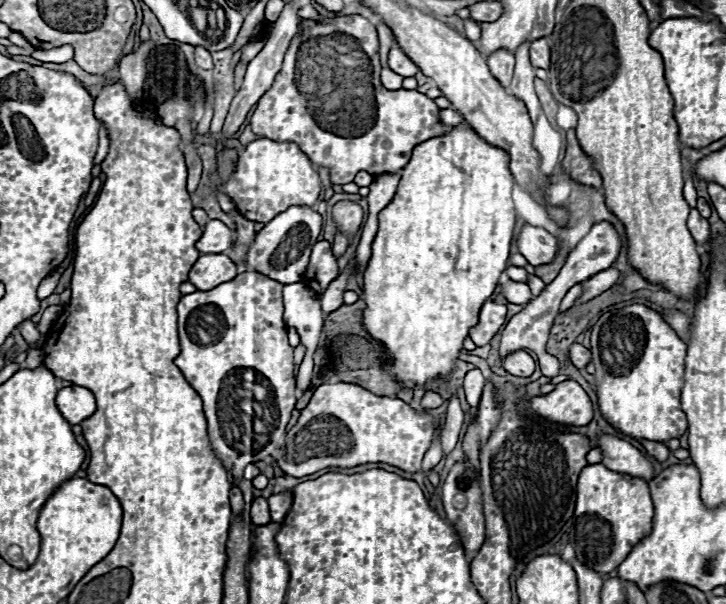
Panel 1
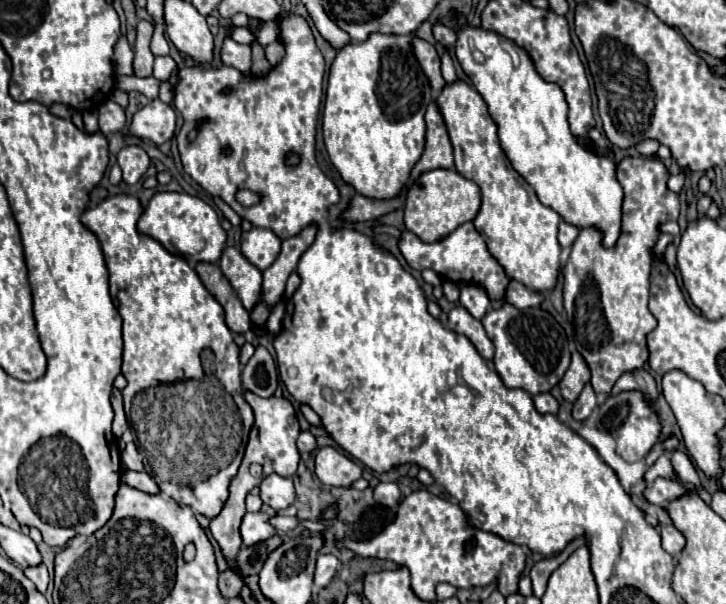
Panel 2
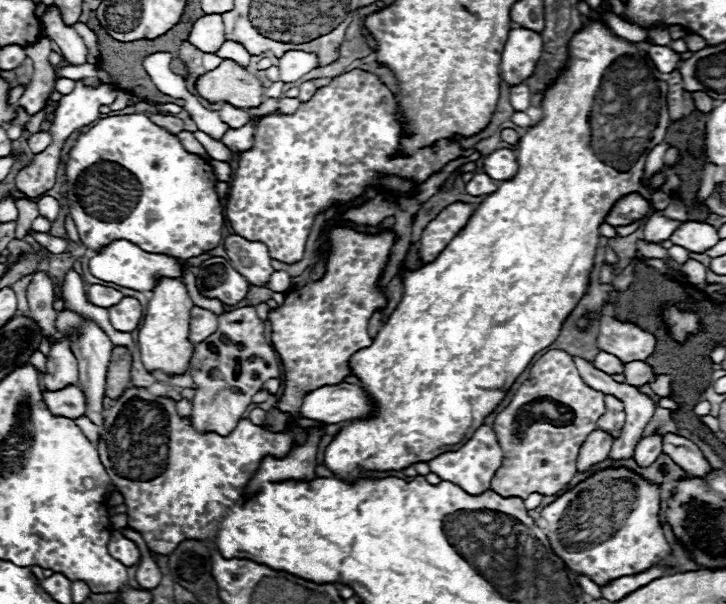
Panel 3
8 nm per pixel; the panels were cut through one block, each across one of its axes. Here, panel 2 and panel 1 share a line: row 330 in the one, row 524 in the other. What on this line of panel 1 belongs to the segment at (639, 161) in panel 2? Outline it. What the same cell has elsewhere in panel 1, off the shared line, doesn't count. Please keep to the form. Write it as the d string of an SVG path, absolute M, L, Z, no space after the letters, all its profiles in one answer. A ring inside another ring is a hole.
M588 464L582 468L580 478L576 486L576 512L574 512L574 532L569 532L570 544L573 546L573 534L576 534L576 558L594 568L600 574L608 574L614 568L618 568L632 550L632 544L640 542L644 536L648 536L648 528L652 528L652 516L654 506L648 492L648 482L642 478L634 478L628 474L618 474L606 468L604 464Z

